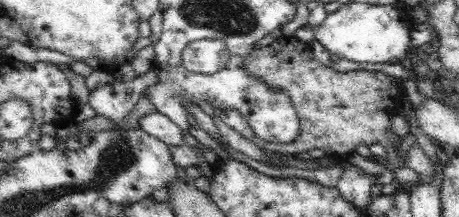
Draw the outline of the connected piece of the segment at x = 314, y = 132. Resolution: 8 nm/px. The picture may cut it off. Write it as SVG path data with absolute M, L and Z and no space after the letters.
M284 35L284 37L274 40L273 44L256 49L245 59L243 68L250 76L260 77L262 82L268 82L270 86L284 90L288 94L293 107L296 108L297 118L300 119L300 134L291 143L280 144L258 138L248 121L236 109L229 108L220 113L220 120L226 126L236 130L244 139L254 143L267 155L283 158L306 157L306 153L310 150L321 149L326 156L342 159L345 162L355 152L356 147L380 145L386 148L392 143L395 146L397 155L400 157L401 151L398 150L398 147L401 145L402 137L394 133L391 119L396 115L400 115L399 110L403 107L406 89L401 85L402 82L398 81L394 76L387 75L382 71L348 71L347 73L339 73L338 70L319 62L312 54L310 44L295 35Z

